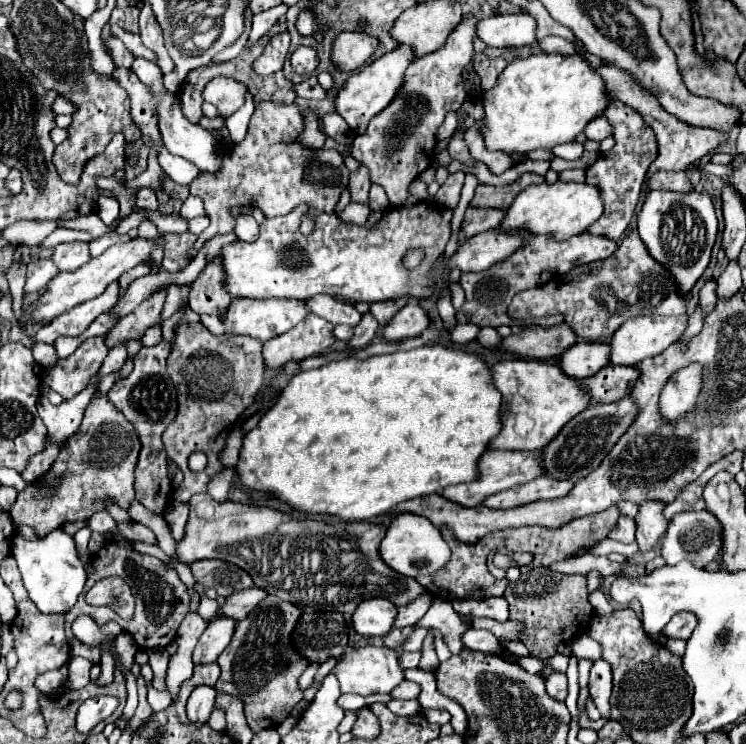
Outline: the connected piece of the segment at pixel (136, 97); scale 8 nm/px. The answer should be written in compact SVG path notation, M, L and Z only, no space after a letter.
M118 66L112 72L112 78L128 92L132 102L132 118L142 130L142 134L150 136L154 142L154 148L162 146L160 130L158 130L158 98L154 98L150 86L140 84L140 80L124 66Z

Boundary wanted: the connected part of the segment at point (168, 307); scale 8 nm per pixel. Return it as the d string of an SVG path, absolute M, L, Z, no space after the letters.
M176 284L168 286L166 288L166 302L164 302L164 310L162 310L162 320L170 318L178 310L182 310L184 304L188 302L188 294L190 294L190 284L186 284L186 286L176 286Z

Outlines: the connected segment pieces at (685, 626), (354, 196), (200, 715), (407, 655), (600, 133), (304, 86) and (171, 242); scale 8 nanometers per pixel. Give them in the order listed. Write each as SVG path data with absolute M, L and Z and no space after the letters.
M680 612L680 614L676 614L676 616L666 624L664 634L666 634L666 636L676 636L676 638L688 640L688 638L692 636L696 624L698 624L696 614L692 614L692 612Z
M360 166L360 170L350 176L350 184L348 184L350 200L366 204L368 202L368 190L370 190L371 185L369 174L366 174L366 166Z
M198 686L188 698L186 712L190 722L208 722L210 712L214 710L214 700L216 700L216 690L210 686Z
M402 652L398 658L400 658L400 666L404 670L416 668L420 662L422 652Z
M596 116L594 120L588 122L588 126L584 128L584 134L588 140L596 140L596 142L602 142L604 138L612 136L612 130L610 130L610 124L606 122L604 116Z
M311 76L301 83L294 84L297 97L308 100L323 100L326 98L326 90L320 86L317 77Z
M180 232L180 234L162 234L164 238L164 260L162 268L168 272L184 268L190 260L186 258L186 250L192 246L192 234Z

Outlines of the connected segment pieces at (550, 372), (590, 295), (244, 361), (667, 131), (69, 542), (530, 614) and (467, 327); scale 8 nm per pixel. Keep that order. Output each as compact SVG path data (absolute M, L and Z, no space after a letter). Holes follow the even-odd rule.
M512 358L494 364L490 372L502 394L502 430L490 440L488 448L492 450L540 450L570 418L588 408L590 398L586 398L578 380L562 374L556 364Z
M632 230L628 236L620 240L618 250L602 260L584 266L576 266L568 274L558 274L550 282L518 292L510 306L508 314L514 320L526 320L536 316L552 316L562 314L564 322L572 328L572 332L588 342L598 342L602 338L610 338L614 330L626 318L632 316L682 316L686 314L684 298L678 298L674 290L674 280L650 254L644 250L640 236Z
M200 322L194 330L176 330L174 350L168 358L168 376L176 386L178 412L162 434L164 448L168 458L178 464L184 474L184 480L176 488L176 500L188 502L194 494L208 490L208 482L224 468L220 462L220 452L226 446L226 436L244 414L248 406L254 404L256 396L264 386L264 360L262 360L262 342L246 336L226 334L222 338L210 334ZM182 334L182 336L180 336ZM206 350L206 360L202 358ZM194 450L208 454L208 466L204 472L190 472L186 460Z
M604 64L600 68L596 68L596 72L602 76L604 80L604 88L606 88L606 94L610 96L610 100L620 100L620 102L626 102L630 106L634 106L634 110L638 110L642 114L642 118L646 122L650 122L652 130L656 132L656 138L658 138L658 158L650 164L648 172L646 172L646 182L648 178L658 172L658 170L666 170L666 172L682 172L686 170L688 164L692 162L700 162L702 156L710 154L712 150L716 150L724 140L726 140L726 134L718 132L718 130L710 130L710 128L698 128L698 126L690 126L678 118L674 118L672 114L668 114L666 110L662 110L658 106L658 102L654 102L654 96L646 94L642 88L634 86L630 82L630 76L628 74L622 74L616 70L616 66L610 66L610 64Z
M56 528L38 540L16 536L12 542L12 556L18 562L30 600L42 614L66 614L76 604L86 584L86 570L76 554L76 544L70 534Z
M534 568L522 574L520 580L510 582L510 586L504 590L504 598L510 604L510 620L520 620L526 624L522 642L536 658L554 656L556 646L560 642L570 642L572 632L584 632L594 614L586 594L586 576L582 574L564 576L550 574L548 568Z
M458 324L450 335L453 342L458 344L466 344L476 339L480 328L474 324Z

